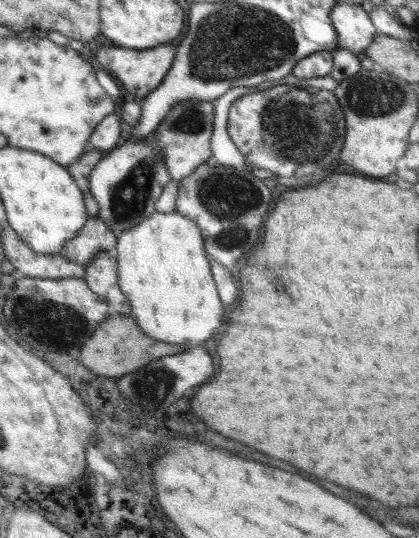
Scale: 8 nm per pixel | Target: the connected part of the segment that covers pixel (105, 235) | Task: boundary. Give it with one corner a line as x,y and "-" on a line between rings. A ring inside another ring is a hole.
94,216
87,220
73,239
68,240
64,251
59,254
86,266
98,253
114,248
116,240
117,236
106,227
104,221

